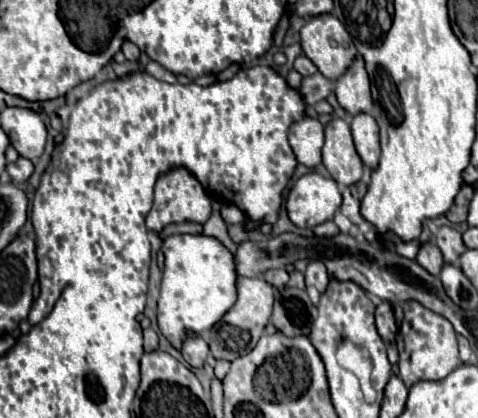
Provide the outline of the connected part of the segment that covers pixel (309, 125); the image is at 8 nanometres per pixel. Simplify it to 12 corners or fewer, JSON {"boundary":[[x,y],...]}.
{"boundary":[[305,116],[289,128],[299,164],[321,164],[323,124]]}

